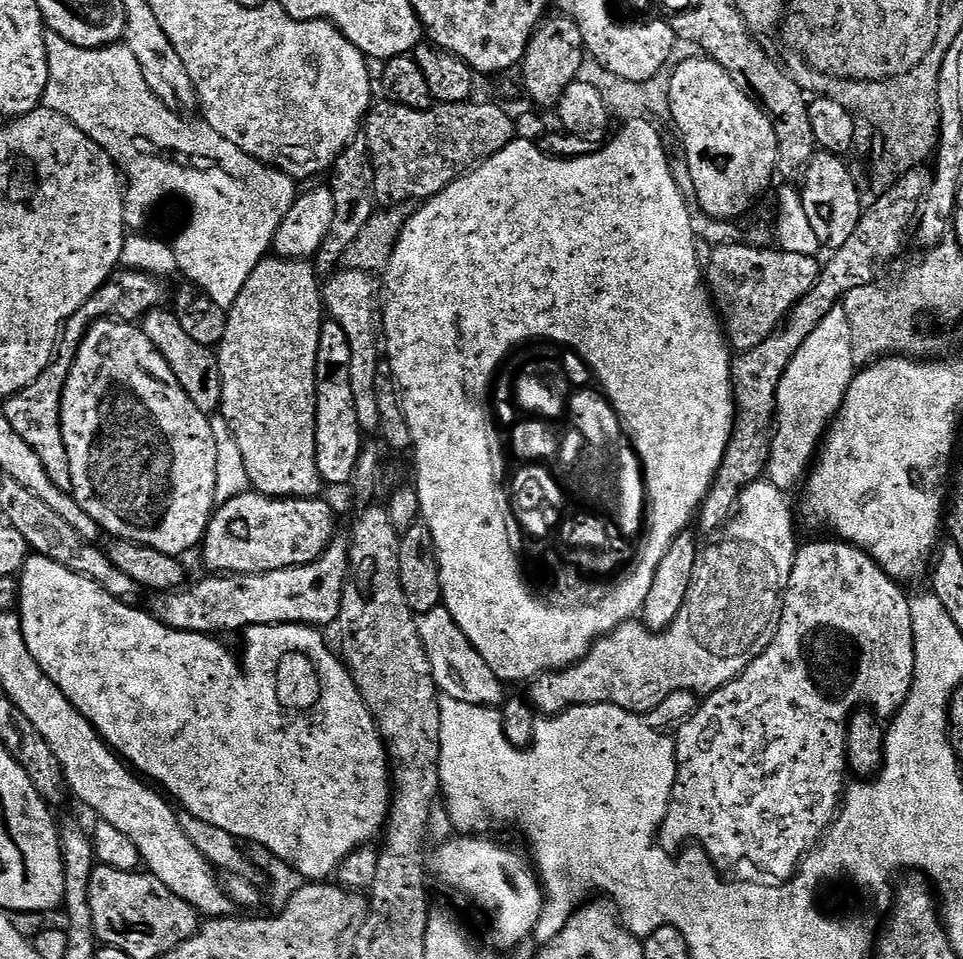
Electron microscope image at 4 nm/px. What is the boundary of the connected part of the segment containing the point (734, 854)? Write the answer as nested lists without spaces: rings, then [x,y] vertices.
[[[828,538],[832,540],[816,540],[813,544],[801,543],[796,549],[796,561],[792,567],[792,573],[790,574],[790,582],[788,583],[788,591],[783,593],[782,596],[782,607],[778,617],[778,623],[774,628],[774,635],[771,640],[767,641],[766,647],[761,651],[760,656],[750,665],[744,673],[736,679],[730,681],[728,684],[723,684],[718,691],[713,692],[711,696],[707,697],[697,707],[696,711],[691,716],[687,717],[679,725],[678,731],[675,733],[674,739],[676,741],[676,754],[681,765],[688,764],[688,768],[692,773],[688,776],[688,796],[693,800],[693,804],[689,806],[688,812],[675,812],[675,810],[669,810],[663,813],[662,819],[658,824],[658,843],[665,852],[669,854],[676,854],[685,847],[684,844],[687,840],[697,840],[699,847],[703,849],[709,858],[711,858],[717,865],[723,866],[725,869],[732,868],[735,864],[740,864],[743,860],[749,860],[754,867],[760,872],[765,872],[768,876],[773,876],[773,881],[783,882],[789,880],[796,874],[796,869],[801,860],[812,851],[820,842],[820,837],[828,831],[833,820],[836,819],[836,813],[840,810],[842,803],[842,797],[846,791],[846,779],[844,780],[844,772],[848,768],[848,758],[846,755],[846,738],[848,737],[848,719],[852,716],[853,712],[863,709],[865,706],[871,706],[876,715],[881,718],[891,718],[900,711],[900,708],[906,702],[906,698],[910,694],[912,689],[912,683],[914,682],[914,630],[912,629],[912,619],[910,618],[910,596],[909,593],[904,593],[897,581],[891,580],[889,576],[882,571],[876,565],[876,562],[867,556],[860,548],[854,547],[853,544],[845,544],[836,538]]]

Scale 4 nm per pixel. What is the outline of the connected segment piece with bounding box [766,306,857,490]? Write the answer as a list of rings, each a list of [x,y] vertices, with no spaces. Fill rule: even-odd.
[[[837,306],[830,310],[830,314],[826,314],[826,318],[822,318],[822,326],[818,326],[818,330],[806,338],[802,350],[794,354],[794,362],[790,362],[778,386],[776,430],[766,473],[771,484],[791,490],[807,477],[810,461],[817,455],[832,421],[843,406],[856,371],[850,322],[843,307]]]

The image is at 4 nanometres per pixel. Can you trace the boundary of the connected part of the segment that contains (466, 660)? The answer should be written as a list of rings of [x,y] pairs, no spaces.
[[[441,606],[419,613],[416,616],[416,629],[428,655],[434,682],[443,695],[458,698],[458,702],[485,706],[500,706],[505,703],[506,685],[504,681],[497,678],[494,670],[486,666],[486,662],[482,662],[482,654],[478,654],[478,650],[470,646],[470,638],[466,638],[466,634],[458,630],[458,622],[454,622],[450,610]]]

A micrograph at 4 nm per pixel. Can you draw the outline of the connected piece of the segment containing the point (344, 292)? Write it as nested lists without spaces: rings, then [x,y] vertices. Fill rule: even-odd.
[[[341,267],[323,281],[322,295],[327,315],[338,326],[350,344],[350,390],[354,390],[354,410],[358,410],[361,433],[379,433],[378,398],[374,378],[382,363],[382,348],[378,343],[378,288],[372,285],[373,277],[366,272]]]

